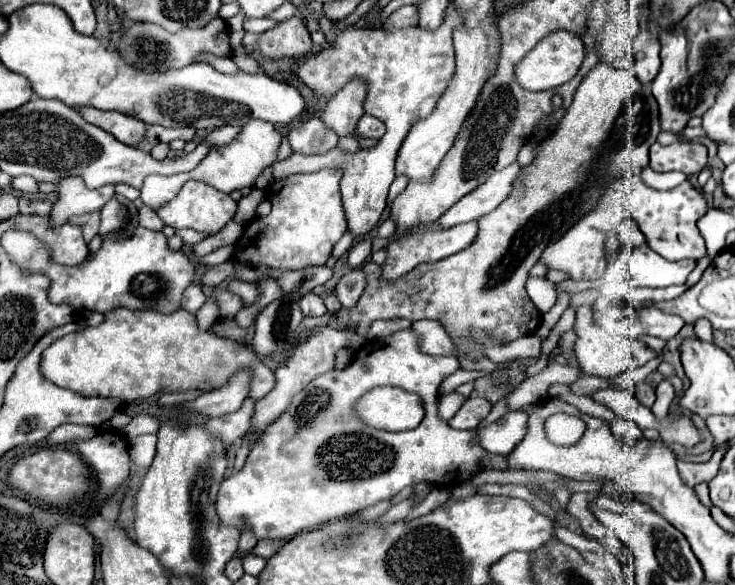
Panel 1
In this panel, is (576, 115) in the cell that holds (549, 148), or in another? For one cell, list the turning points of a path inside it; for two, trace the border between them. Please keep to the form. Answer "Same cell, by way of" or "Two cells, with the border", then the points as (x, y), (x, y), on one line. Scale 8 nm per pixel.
Same cell, by way of (563, 132)

